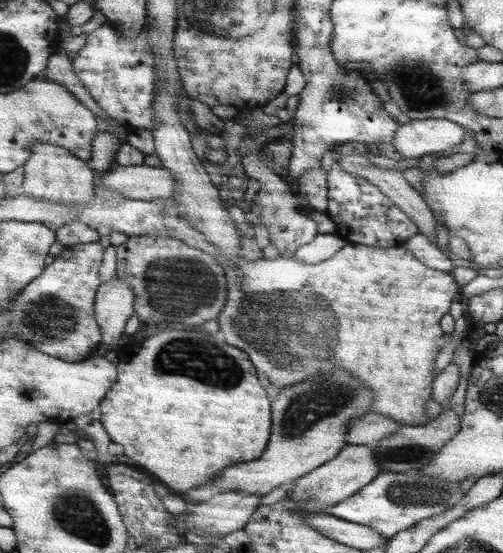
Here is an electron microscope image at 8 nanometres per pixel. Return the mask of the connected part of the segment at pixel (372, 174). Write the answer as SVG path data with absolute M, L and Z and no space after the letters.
M357 152L355 154L351 154L351 156L341 156L341 154L333 154L333 158L335 158L335 164L345 172L345 174L351 174L351 176L355 176L355 178L359 178L359 180L365 180L365 182L369 182L371 186L375 186L395 208L399 208L399 210L403 210L407 216L409 216L409 220L415 224L415 228L419 230L419 234L421 236L427 236L427 234L431 234L431 236L435 236L435 224L433 224L433 212L431 212L431 208L427 208L427 204L423 202L423 198L421 198L421 192L419 190L415 190L413 186L409 186L407 184L407 180L403 178L403 172L395 172L395 170L383 170L383 168L377 168L377 166L373 166L371 162L369 162L369 158L367 156L357 156Z

